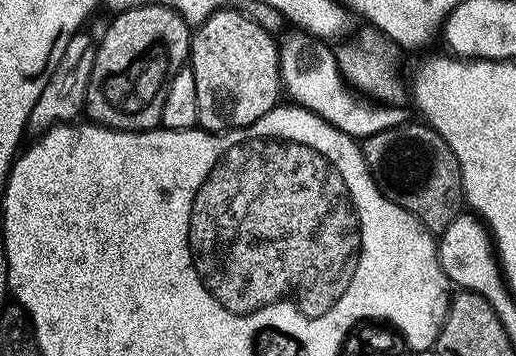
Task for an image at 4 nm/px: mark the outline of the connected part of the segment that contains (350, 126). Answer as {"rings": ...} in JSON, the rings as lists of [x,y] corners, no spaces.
{"rings":[[[308,33],[295,34],[297,35],[291,36],[281,47],[281,81],[284,94],[290,95],[294,104],[316,112],[332,127],[358,141],[363,141],[367,135],[378,130],[383,123],[382,116],[359,101],[353,88],[341,76],[339,65],[332,64],[334,48],[328,42]]]}

